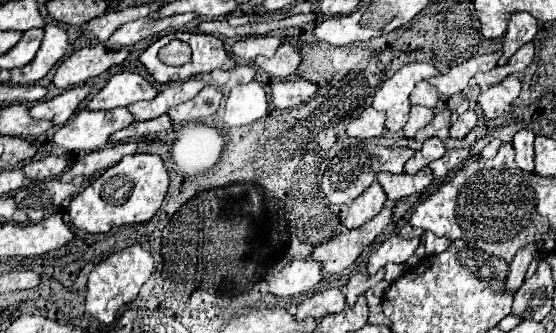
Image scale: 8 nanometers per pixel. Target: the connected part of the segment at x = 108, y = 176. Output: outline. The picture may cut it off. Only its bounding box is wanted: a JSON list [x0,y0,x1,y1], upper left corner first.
[69,154,169,234]

